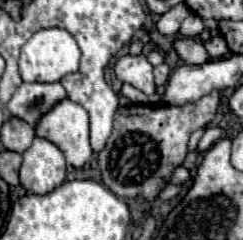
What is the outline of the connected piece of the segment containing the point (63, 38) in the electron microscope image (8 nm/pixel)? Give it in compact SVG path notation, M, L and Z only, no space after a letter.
M59 27L39 29L21 49L19 75L25 83L53 83L59 81L65 73L75 73L79 69L79 57L81 51L69 31Z

